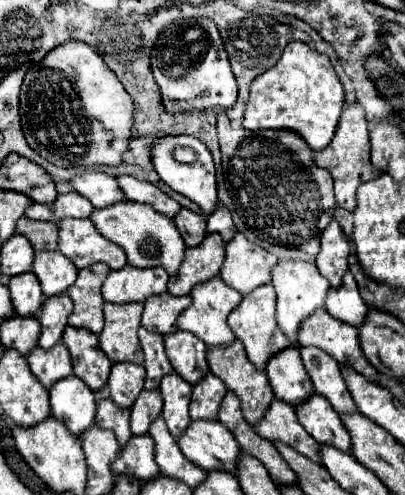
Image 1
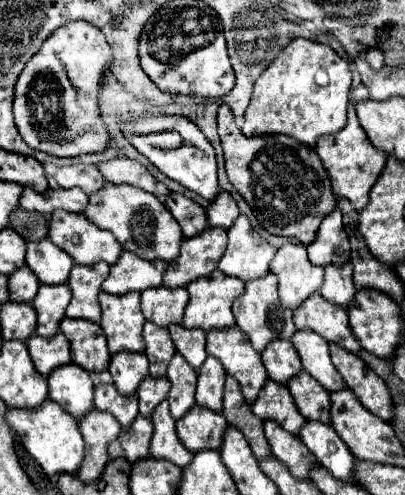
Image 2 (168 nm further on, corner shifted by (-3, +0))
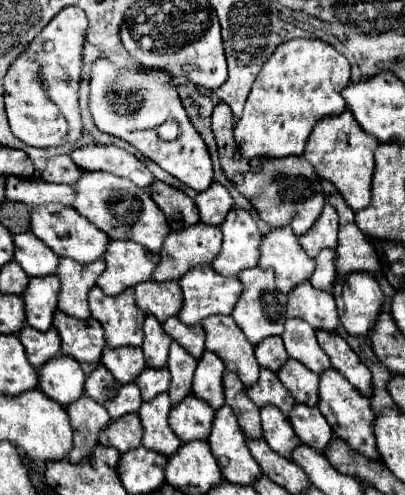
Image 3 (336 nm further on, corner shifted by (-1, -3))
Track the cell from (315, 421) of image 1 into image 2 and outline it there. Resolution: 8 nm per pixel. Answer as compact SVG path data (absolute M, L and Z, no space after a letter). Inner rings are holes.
M306 372L294 376L294 380L288 382L288 390L292 392L300 414L308 422L330 424L330 392L326 392L318 382L308 378Z

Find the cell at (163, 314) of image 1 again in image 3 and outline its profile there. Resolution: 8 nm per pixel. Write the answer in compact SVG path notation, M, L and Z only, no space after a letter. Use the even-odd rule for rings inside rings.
M178 281L170 283L138 283L136 287L136 305L146 313L154 315L160 323L164 323L168 317L178 315L182 307L182 289Z

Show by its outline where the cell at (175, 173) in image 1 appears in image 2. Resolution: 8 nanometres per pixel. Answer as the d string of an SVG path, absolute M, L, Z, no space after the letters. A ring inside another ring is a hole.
M150 116L150 118L140 118L136 122L130 122L130 124L124 124L122 126L122 132L126 134L126 138L130 140L132 146L136 146L138 152L142 152L164 176L168 176L170 180L182 184L184 188L200 194L202 198L206 198L208 202L212 202L216 198L216 194L220 192L220 186L218 186L218 178L216 178L216 158L214 158L214 148L212 144L206 140L206 136L198 130L196 124L192 124L188 118L184 116ZM170 130L176 130L184 144L182 148L178 150L160 150L160 148L154 148L150 146L144 136L148 134L156 134L156 132L170 132Z

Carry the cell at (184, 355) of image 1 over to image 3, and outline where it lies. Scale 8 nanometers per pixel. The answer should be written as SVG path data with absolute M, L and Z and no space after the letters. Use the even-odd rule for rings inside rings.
M170 317L164 323L164 329L190 355L194 355L194 359L202 357L202 351L204 351L204 329L202 329L200 323L198 325L184 325L184 323L180 323L178 317Z

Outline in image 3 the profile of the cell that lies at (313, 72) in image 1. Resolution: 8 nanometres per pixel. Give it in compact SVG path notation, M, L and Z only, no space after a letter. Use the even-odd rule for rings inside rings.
M290 39L276 47L258 73L246 99L244 113L234 127L238 157L288 157L302 155L316 121L340 115L346 101L340 91L350 83L350 63L330 43L320 39Z

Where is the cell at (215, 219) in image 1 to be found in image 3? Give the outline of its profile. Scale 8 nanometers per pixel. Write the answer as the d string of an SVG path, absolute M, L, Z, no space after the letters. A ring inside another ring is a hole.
M212 183L196 197L194 203L200 211L200 221L214 227L218 227L222 219L226 219L226 211L230 211L230 207L234 205L230 193L220 183Z

